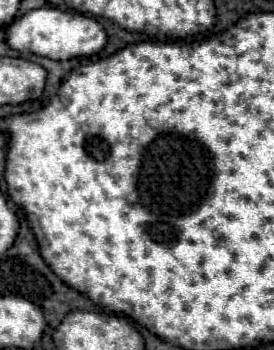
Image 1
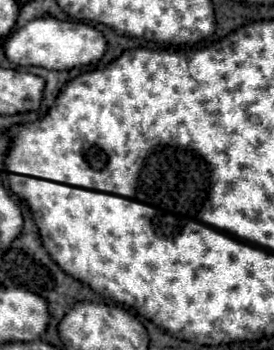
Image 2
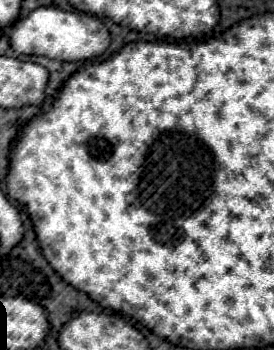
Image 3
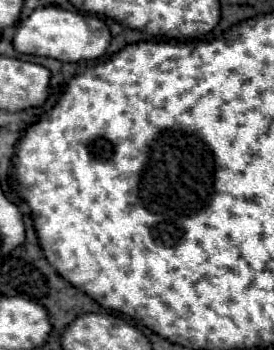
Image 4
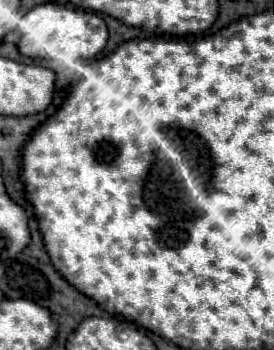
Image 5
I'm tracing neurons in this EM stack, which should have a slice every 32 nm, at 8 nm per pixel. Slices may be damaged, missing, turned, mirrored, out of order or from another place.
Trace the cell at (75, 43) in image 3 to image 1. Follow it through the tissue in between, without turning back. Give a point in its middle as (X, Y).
(59, 36)

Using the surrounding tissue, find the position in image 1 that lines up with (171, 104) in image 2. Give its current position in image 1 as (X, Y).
(175, 92)

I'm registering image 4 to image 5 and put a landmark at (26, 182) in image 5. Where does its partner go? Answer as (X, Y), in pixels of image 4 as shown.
(23, 179)

